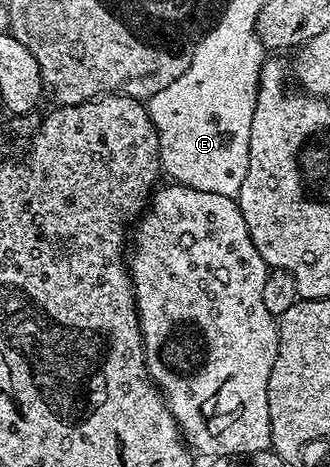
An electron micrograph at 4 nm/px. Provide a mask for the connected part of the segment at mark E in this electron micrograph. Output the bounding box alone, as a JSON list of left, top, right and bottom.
[148,21,264,198]

